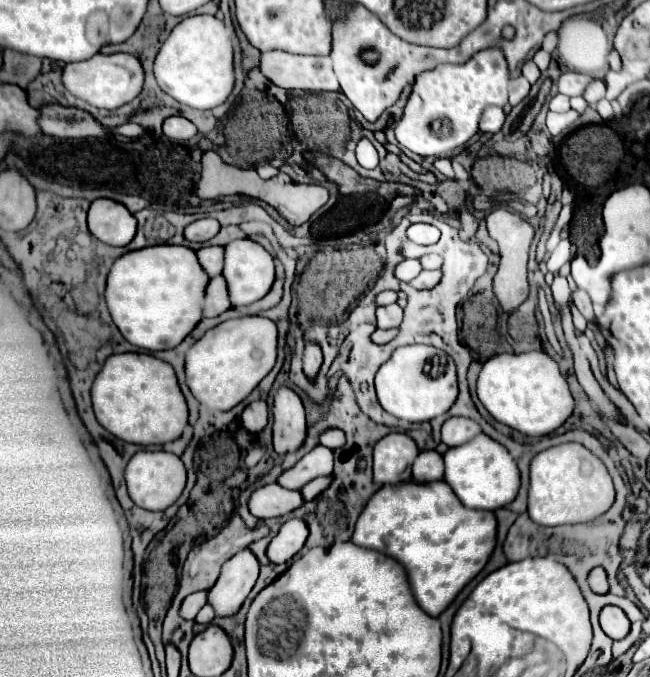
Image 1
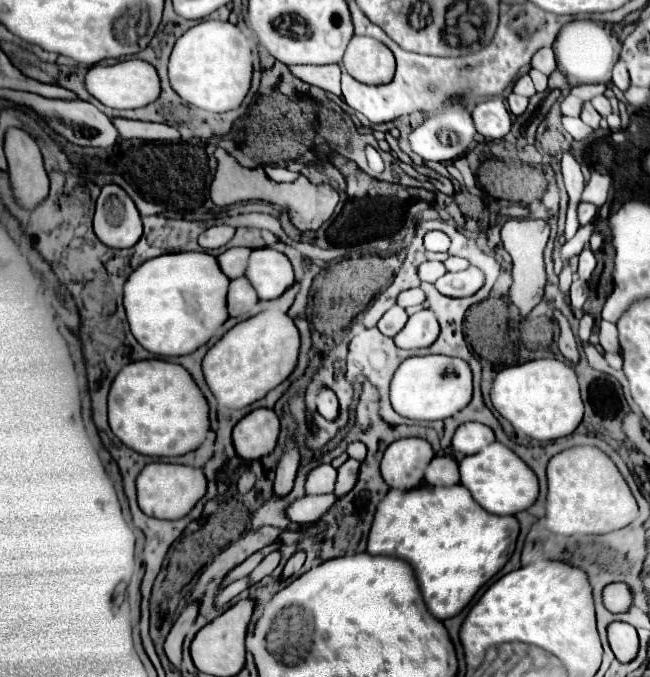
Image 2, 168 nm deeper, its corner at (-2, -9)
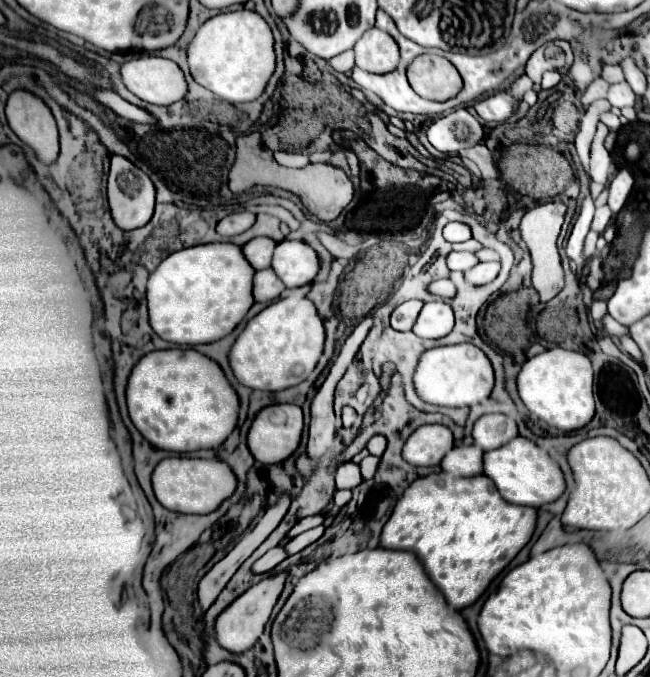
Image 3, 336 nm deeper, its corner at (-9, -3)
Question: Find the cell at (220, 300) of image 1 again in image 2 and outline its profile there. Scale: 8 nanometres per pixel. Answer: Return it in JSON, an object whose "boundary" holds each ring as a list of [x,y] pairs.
{"boundary":[[[246,276],[230,282],[230,292],[228,292],[228,312],[230,312],[230,316],[246,314],[256,304],[258,304],[258,294],[254,292],[254,288],[250,288],[250,280],[246,280]]]}

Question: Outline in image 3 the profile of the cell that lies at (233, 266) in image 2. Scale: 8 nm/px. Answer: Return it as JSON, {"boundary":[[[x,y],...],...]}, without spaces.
{"boundary":[[[253,238],[247,244],[243,244],[241,250],[243,250],[245,260],[255,270],[263,270],[263,268],[269,268],[269,262],[271,262],[275,246],[277,246],[277,242],[271,240],[271,238]]]}

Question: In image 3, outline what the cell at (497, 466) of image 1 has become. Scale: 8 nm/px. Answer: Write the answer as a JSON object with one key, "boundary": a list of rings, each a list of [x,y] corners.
{"boundary":[[[523,436],[513,438],[511,442],[507,442],[497,450],[485,452],[483,474],[493,480],[503,500],[511,504],[521,504],[521,506],[539,508],[543,504],[555,502],[565,490],[565,480],[559,466],[549,458],[545,450],[541,450],[537,444],[533,444]]]}

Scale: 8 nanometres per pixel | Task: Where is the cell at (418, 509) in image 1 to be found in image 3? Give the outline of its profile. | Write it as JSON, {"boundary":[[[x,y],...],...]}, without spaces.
{"boundary":[[[441,472],[417,478],[417,482],[411,482],[411,486],[407,486],[405,494],[401,494],[401,498],[397,500],[391,518],[383,526],[381,546],[389,550],[415,552],[433,584],[445,596],[447,604],[455,610],[461,610],[471,606],[487,590],[491,580],[521,552],[521,548],[533,536],[535,522],[535,508],[505,502],[493,488],[493,482],[489,482],[483,474],[471,478],[453,478]]]}

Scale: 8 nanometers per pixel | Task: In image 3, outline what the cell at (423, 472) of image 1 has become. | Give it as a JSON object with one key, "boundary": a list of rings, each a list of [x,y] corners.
{"boundary":[[[459,446],[445,454],[441,460],[441,470],[453,476],[477,476],[481,474],[483,450],[477,446]]]}

